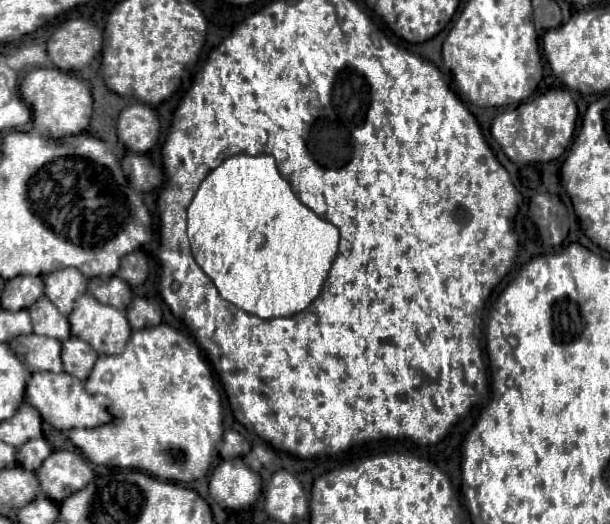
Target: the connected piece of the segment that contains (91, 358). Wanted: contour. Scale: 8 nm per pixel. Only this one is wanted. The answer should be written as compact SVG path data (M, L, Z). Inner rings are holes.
M69 337L63 343L63 351L61 351L61 359L63 359L63 371L69 375L75 375L77 379L85 381L97 361L97 351L93 351L93 347L89 343L85 343L83 339L77 337Z

